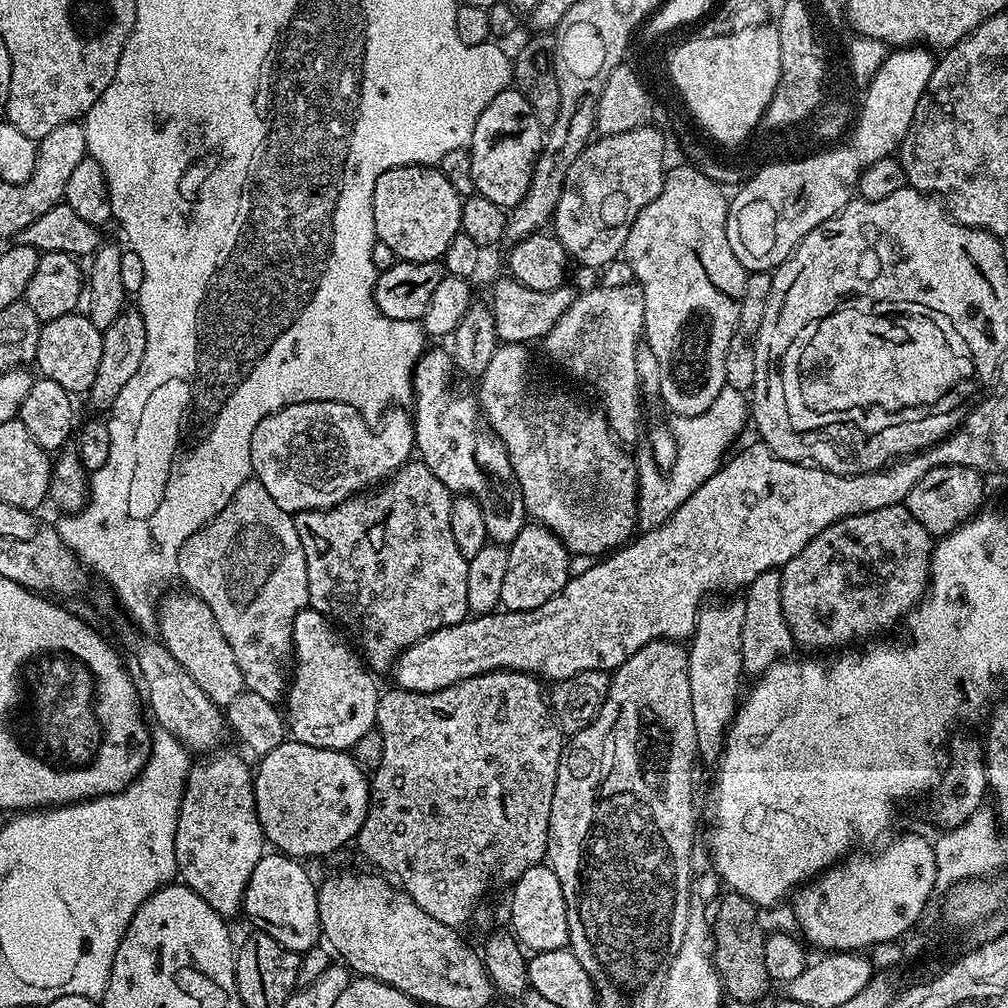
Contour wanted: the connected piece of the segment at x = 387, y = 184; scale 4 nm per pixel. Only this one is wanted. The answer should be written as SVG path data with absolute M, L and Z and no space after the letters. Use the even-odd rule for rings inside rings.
M403 164L386 170L374 182L372 209L377 240L390 246L397 261L430 262L440 260L450 246L450 238L460 231L462 197L446 182L439 167Z

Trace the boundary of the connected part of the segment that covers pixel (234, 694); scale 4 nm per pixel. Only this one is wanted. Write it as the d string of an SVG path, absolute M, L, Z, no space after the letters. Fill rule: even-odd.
M188 590L179 591L172 592L169 596L161 595L159 597L160 633L158 633L158 639L165 648L170 650L172 657L184 667L186 674L190 674L190 678L194 678L194 682L198 682L198 687L202 690L202 694L206 694L206 698L210 698L215 704L226 706L230 702L234 702L234 698L238 698L238 694L246 691L244 675L242 670L238 670L234 650L230 650L230 642L226 642L226 638L222 638L222 630L218 630L218 622L214 622L214 614L210 614L210 606L206 606L206 602L201 596Z

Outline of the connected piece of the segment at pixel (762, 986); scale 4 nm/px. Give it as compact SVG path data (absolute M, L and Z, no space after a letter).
M731 890L725 891L719 897L716 906L716 921L713 919L710 924L711 953L712 960L716 963L716 973L724 984L725 993L731 999L733 996L744 1004L752 1004L755 1000L762 999L770 986L763 954L766 929L760 925L761 913L757 905L751 904L742 894Z

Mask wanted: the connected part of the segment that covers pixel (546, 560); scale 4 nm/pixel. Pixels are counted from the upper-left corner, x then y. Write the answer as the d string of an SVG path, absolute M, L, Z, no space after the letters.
M525 523L518 538L507 545L506 578L502 581L501 605L509 612L529 612L542 602L550 602L554 594L566 586L570 578L570 553L563 542L543 524Z

